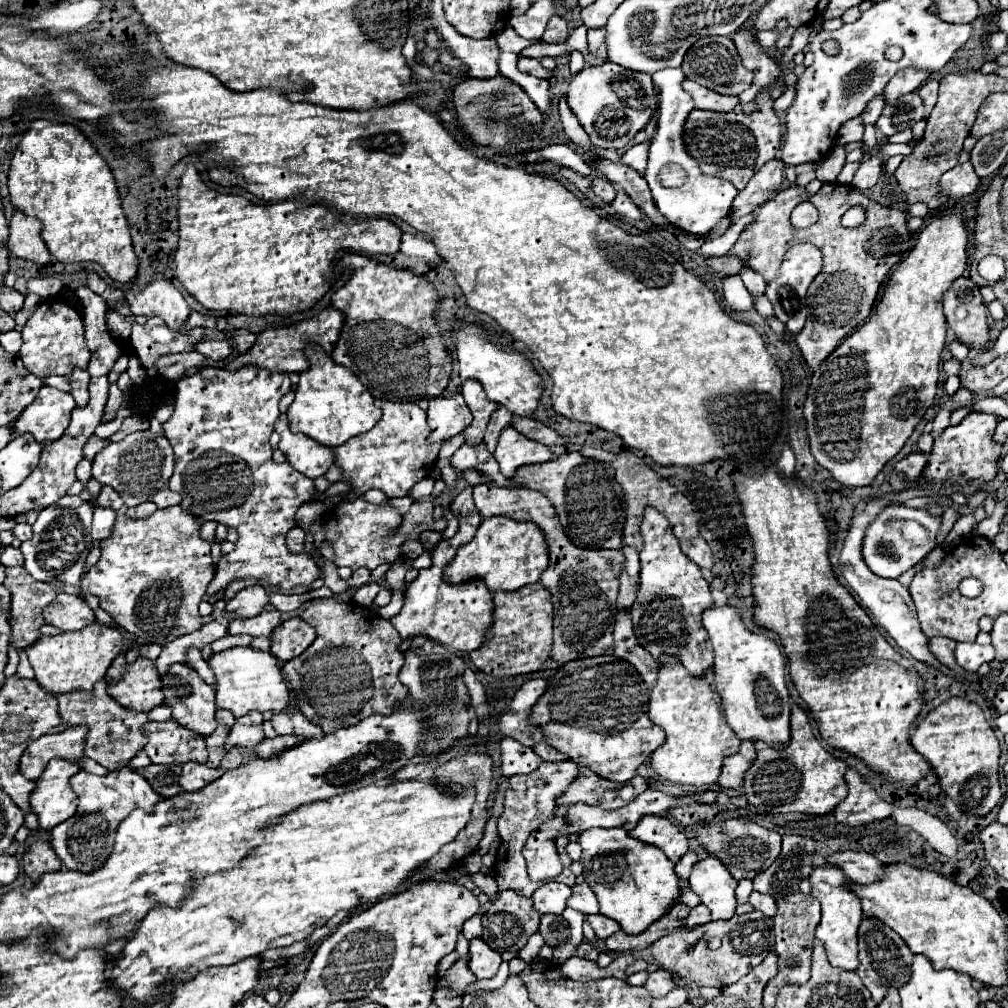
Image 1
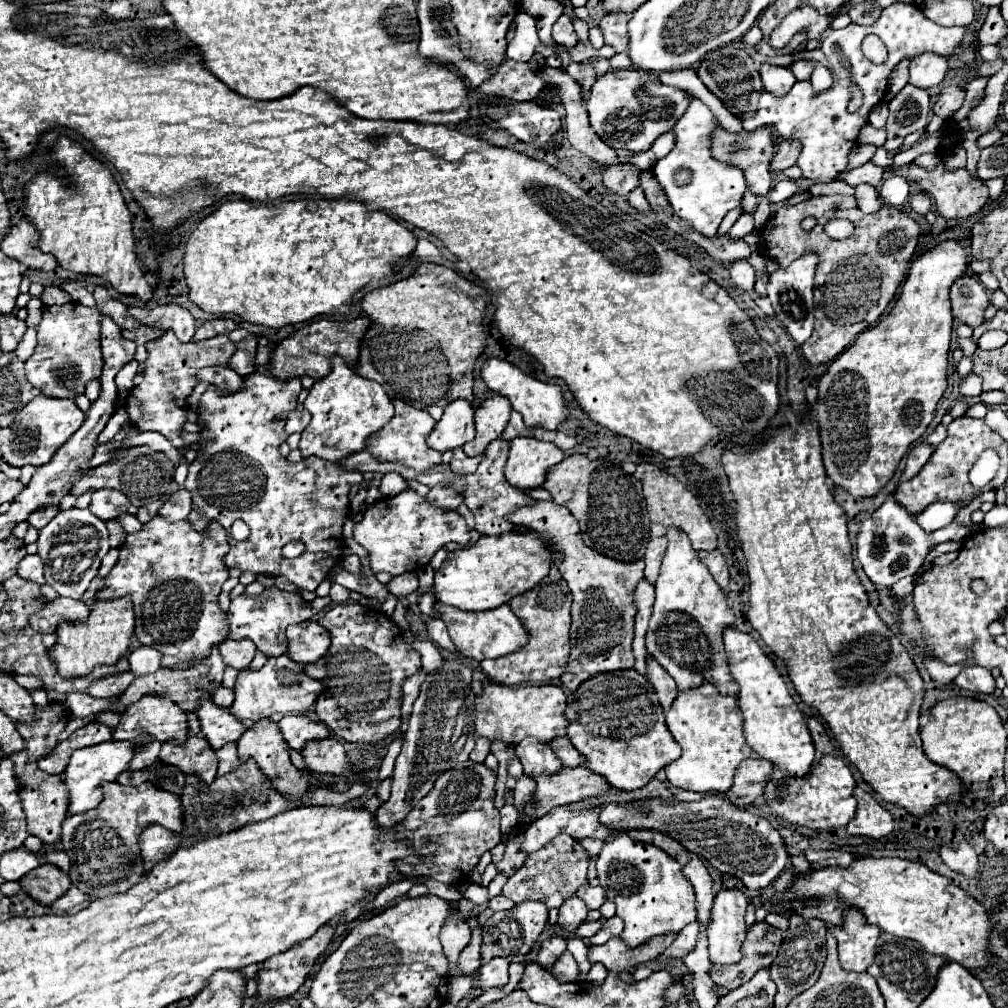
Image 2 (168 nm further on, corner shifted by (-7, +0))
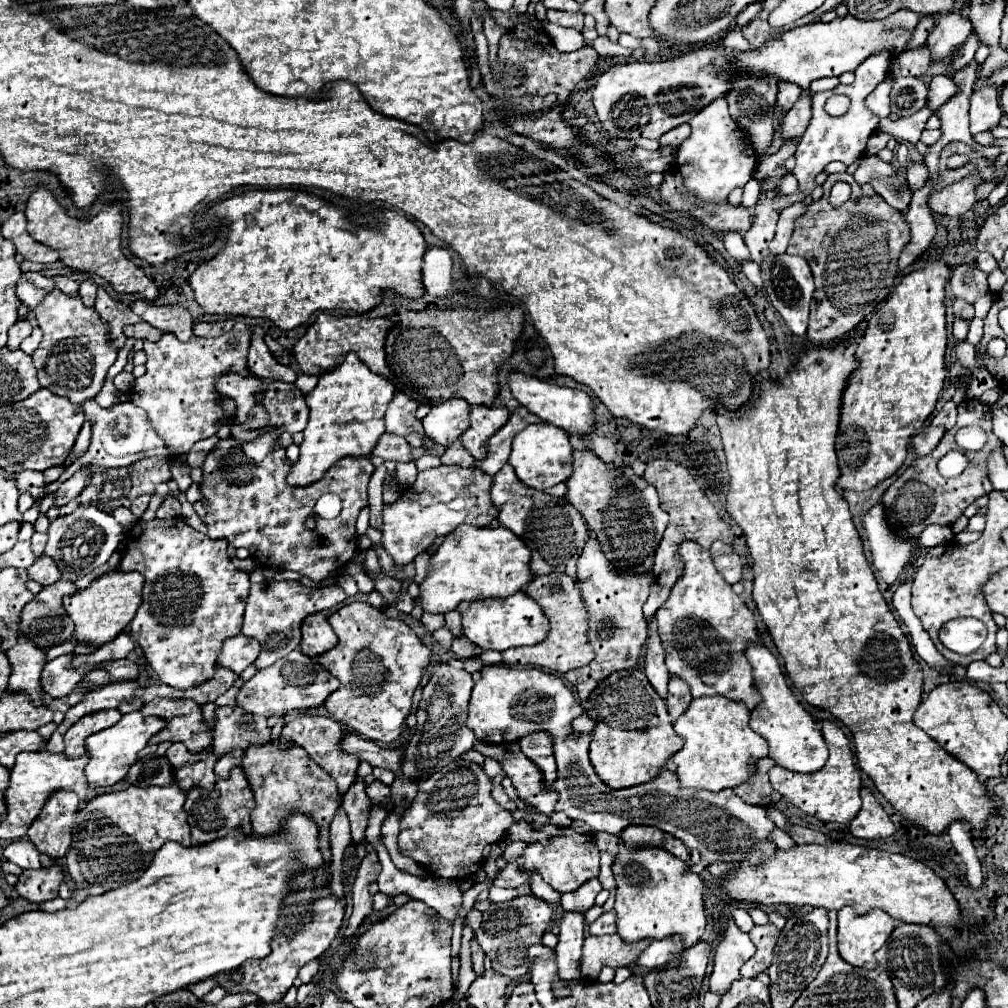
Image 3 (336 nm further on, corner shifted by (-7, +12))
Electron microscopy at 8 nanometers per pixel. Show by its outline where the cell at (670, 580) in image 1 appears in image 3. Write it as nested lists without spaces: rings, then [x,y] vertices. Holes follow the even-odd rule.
[[[682,542],[678,548],[680,558],[684,560],[684,574],[672,588],[670,598],[664,602],[664,606],[658,610],[656,622],[658,622],[658,634],[662,638],[662,646],[666,652],[666,666],[668,670],[690,684],[692,696],[726,696],[736,702],[744,702],[748,710],[758,706],[762,702],[762,696],[758,690],[754,690],[754,678],[750,670],[750,662],[746,660],[744,652],[748,644],[760,644],[760,632],[756,628],[756,618],[744,604],[744,600],[732,590],[732,586],[722,578],[722,574],[716,570],[710,552],[700,548],[694,542]]]

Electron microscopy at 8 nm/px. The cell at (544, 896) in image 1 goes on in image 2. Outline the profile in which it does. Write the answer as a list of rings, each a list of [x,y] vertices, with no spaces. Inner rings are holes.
[[[578,896],[566,898],[566,902],[562,902],[562,906],[558,908],[558,924],[568,932],[574,932],[584,922],[586,914],[588,914],[588,908]]]

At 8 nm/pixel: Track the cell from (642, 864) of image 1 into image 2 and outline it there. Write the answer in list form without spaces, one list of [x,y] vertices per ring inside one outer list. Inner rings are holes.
[[[622,832],[614,840],[604,842],[596,860],[596,870],[598,882],[606,890],[606,898],[616,904],[616,916],[626,924],[620,934],[626,946],[634,948],[648,938],[680,932],[686,924],[696,920],[694,888],[682,876],[682,866],[664,850],[644,842],[634,842]]]

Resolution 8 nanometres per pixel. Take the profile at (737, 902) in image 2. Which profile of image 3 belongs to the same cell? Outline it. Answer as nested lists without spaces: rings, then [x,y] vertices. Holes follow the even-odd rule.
[[[734,920],[724,924],[724,932],[716,938],[714,946],[714,972],[710,976],[710,990],[716,994],[726,994],[732,982],[740,980],[740,968],[746,960],[754,956],[756,946],[750,936],[744,934]]]

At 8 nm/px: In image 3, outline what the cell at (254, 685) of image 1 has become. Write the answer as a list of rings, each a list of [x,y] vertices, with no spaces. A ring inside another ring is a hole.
[[[300,650],[290,652],[286,658],[278,660],[276,664],[258,670],[238,694],[238,706],[242,706],[246,712],[260,714],[260,716],[286,716],[292,710],[308,710],[322,706],[326,698],[340,688],[340,680],[334,678],[328,670],[318,666],[318,662]]]

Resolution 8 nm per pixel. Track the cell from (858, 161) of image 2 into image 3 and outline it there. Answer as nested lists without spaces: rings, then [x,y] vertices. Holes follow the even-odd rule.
[[[876,132],[876,134],[872,134],[870,136],[870,140],[868,140],[868,154],[878,154],[882,148],[886,148],[886,144],[888,144],[888,140],[892,140],[894,136],[890,136],[890,134],[884,134],[884,132]]]

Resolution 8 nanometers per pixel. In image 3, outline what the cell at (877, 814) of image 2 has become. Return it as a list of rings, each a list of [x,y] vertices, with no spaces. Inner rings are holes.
[[[862,788],[862,810],[850,822],[850,832],[856,838],[876,840],[876,838],[892,836],[894,830],[896,828],[894,828],[890,816],[884,812],[884,808],[878,804],[878,800],[870,794],[870,790]]]

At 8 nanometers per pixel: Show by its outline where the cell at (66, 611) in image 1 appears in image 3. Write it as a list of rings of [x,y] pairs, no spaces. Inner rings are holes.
[[[58,580],[46,588],[42,588],[42,592],[36,594],[34,600],[24,606],[22,616],[20,616],[20,632],[38,648],[52,648],[52,646],[58,646],[58,644],[70,640],[72,622],[62,606],[62,598],[66,594],[74,594],[74,592],[76,592],[76,586],[70,580]]]

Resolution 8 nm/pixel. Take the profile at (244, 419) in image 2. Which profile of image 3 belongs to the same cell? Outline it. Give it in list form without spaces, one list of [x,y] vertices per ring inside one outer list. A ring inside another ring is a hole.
[[[272,428],[254,442],[240,442],[234,438],[220,440],[202,466],[204,482],[200,490],[206,500],[196,502],[194,510],[208,526],[210,538],[224,538],[236,548],[248,548],[252,558],[262,558],[256,560],[262,568],[294,570],[314,582],[322,582],[348,564],[360,550],[356,518],[360,510],[368,506],[368,482],[376,468],[370,458],[346,457],[332,466],[320,482],[292,488],[284,484],[290,472],[284,448],[276,448],[280,432],[280,428]],[[326,492],[338,494],[344,508],[334,520],[318,518],[318,528],[310,532],[304,522],[314,514],[316,500]]]

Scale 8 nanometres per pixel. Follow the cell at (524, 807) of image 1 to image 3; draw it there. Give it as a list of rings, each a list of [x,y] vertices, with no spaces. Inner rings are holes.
[[[568,827],[563,829],[559,835],[552,838],[550,846],[544,848],[542,844],[528,844],[524,854],[510,862],[494,880],[494,886],[498,888],[518,888],[520,884],[526,884],[530,880],[532,872],[540,872],[544,882],[548,882],[556,892],[574,892],[590,878],[596,878],[600,872],[600,856],[598,846],[592,842],[592,836],[576,834],[574,829]]]

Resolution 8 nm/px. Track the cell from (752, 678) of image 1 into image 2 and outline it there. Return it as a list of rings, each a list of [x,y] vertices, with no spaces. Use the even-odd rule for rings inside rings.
[[[726,626],[722,636],[730,674],[740,686],[736,698],[744,716],[744,738],[748,746],[760,758],[766,758],[788,770],[790,776],[804,776],[814,764],[814,744],[806,720],[790,696],[782,674],[750,634],[740,632],[736,626]]]

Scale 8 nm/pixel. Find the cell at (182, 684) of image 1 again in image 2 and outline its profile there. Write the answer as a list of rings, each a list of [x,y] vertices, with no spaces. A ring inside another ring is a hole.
[[[202,698],[202,706],[196,710],[196,716],[200,720],[204,738],[210,742],[210,746],[214,746],[214,750],[228,742],[238,742],[246,730],[246,726],[234,718],[228,708],[216,706],[212,698]]]

